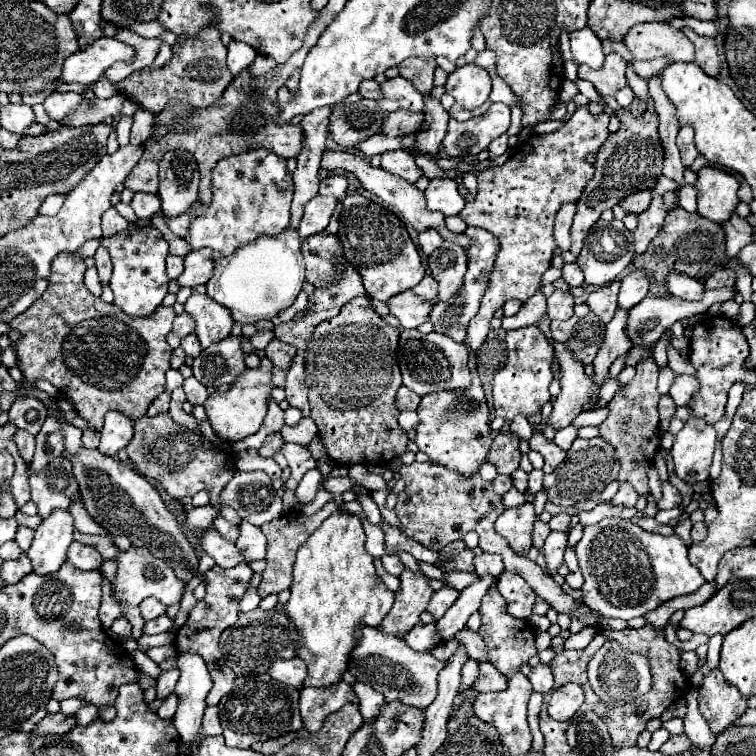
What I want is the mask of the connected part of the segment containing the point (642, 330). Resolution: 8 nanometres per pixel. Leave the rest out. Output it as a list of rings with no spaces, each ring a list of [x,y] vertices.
[[[706,288],[704,294],[702,294],[702,300],[696,300],[696,302],[672,298],[670,294],[666,294],[666,296],[648,294],[640,304],[636,304],[632,310],[628,310],[630,318],[628,318],[626,330],[628,330],[628,336],[630,336],[630,340],[632,340],[634,346],[638,346],[638,344],[654,344],[654,342],[660,338],[660,334],[662,334],[666,328],[670,328],[674,322],[684,320],[684,318],[692,318],[692,316],[696,316],[696,314],[702,314],[702,312],[706,312],[712,304],[716,304],[716,302],[726,302],[726,300],[732,300],[732,298],[734,298],[732,288],[718,288],[718,290]]]

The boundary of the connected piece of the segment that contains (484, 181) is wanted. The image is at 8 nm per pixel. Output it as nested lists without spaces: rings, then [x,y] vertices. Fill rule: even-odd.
[[[576,106],[572,118],[558,132],[534,134],[502,166],[492,166],[476,174],[478,194],[474,202],[466,202],[460,218],[468,226],[492,232],[500,240],[500,252],[480,310],[468,326],[466,344],[470,346],[472,362],[476,350],[486,340],[494,312],[506,300],[526,302],[540,290],[542,274],[550,268],[552,254],[558,248],[552,236],[554,216],[562,204],[576,202],[592,178],[594,166],[586,160],[586,154],[596,154],[608,138],[608,120],[608,114],[592,114],[588,106]]]

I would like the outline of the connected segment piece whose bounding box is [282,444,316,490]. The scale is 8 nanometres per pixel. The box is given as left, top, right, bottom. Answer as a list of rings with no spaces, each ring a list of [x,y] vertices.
[[[284,444],[282,446],[282,454],[286,456],[288,466],[290,466],[290,478],[286,480],[284,488],[286,490],[294,490],[298,486],[300,478],[304,476],[304,472],[316,468],[316,460],[306,450],[306,446],[300,446],[300,444]]]

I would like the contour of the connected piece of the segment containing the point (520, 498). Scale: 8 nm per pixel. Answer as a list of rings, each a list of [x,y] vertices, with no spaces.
[[[512,488],[510,492],[506,492],[506,494],[502,496],[502,500],[504,500],[504,506],[506,506],[506,508],[512,508],[512,506],[524,504],[524,502],[526,502],[526,496],[524,496],[522,492],[518,492],[516,488]]]

